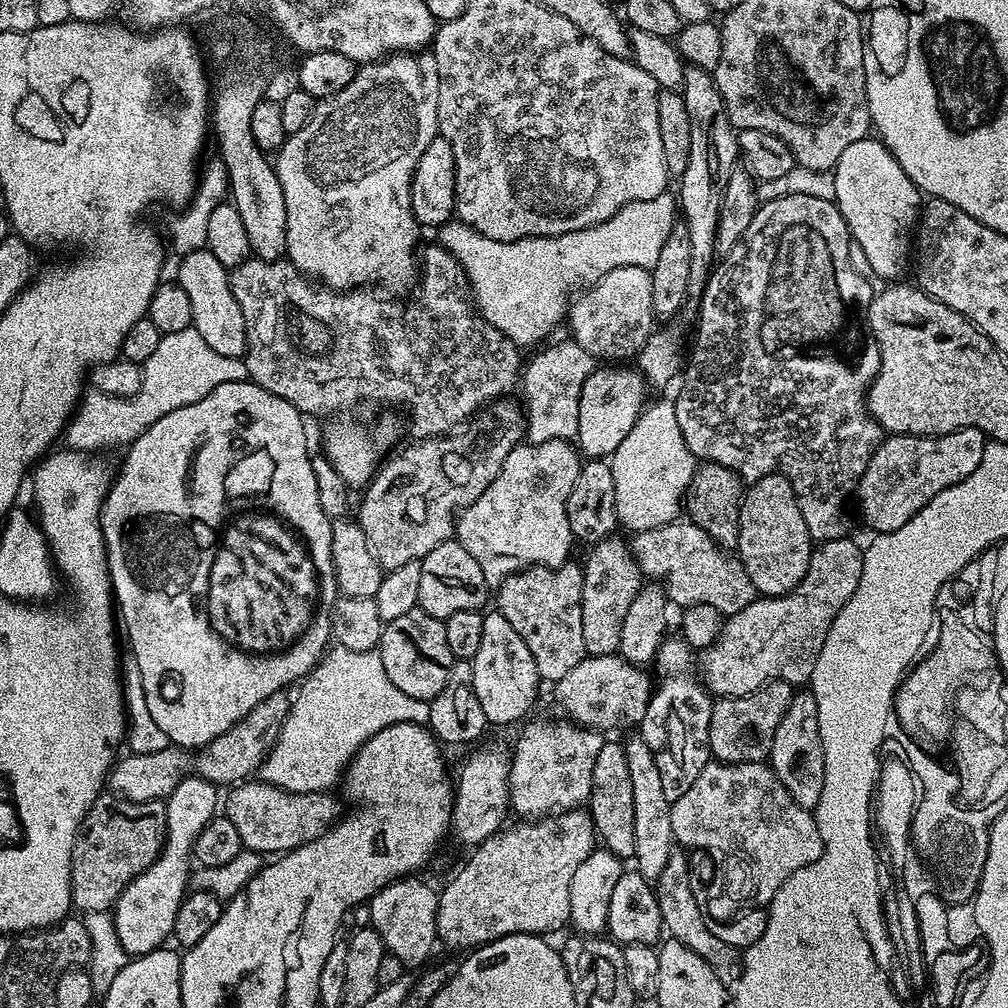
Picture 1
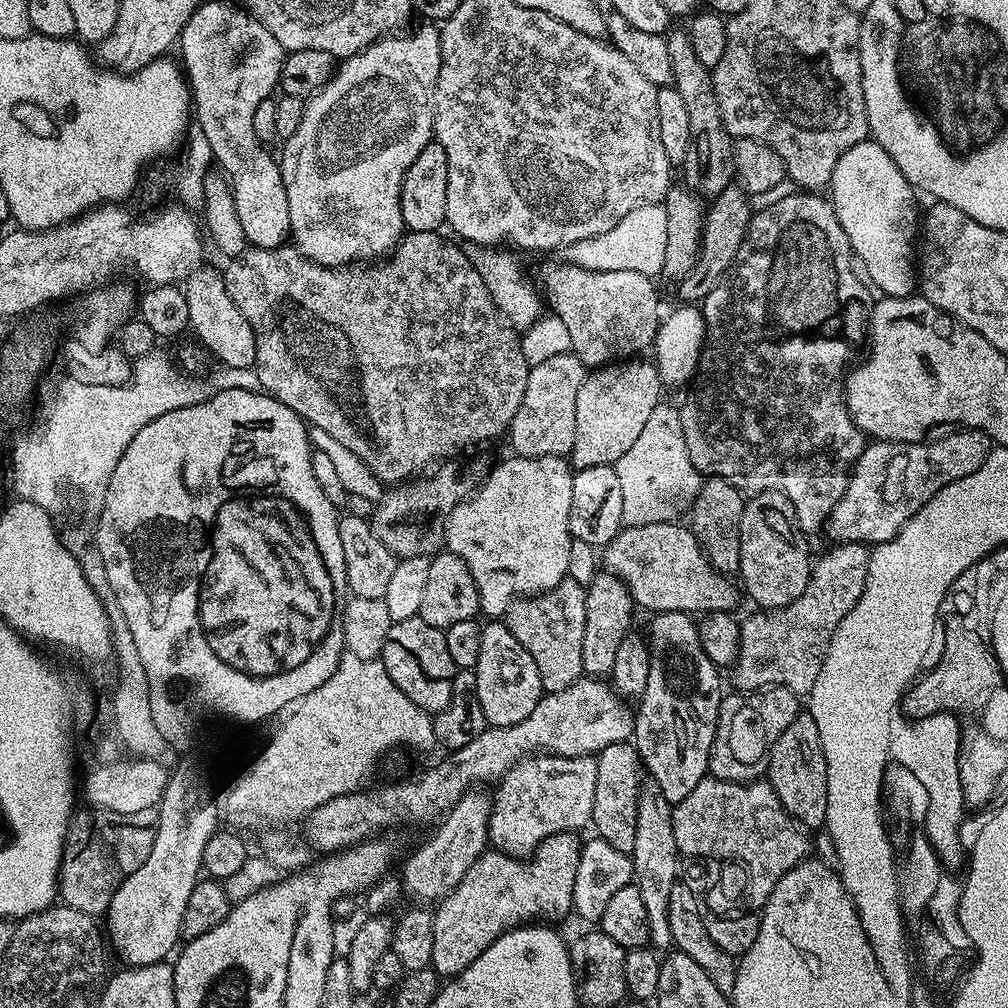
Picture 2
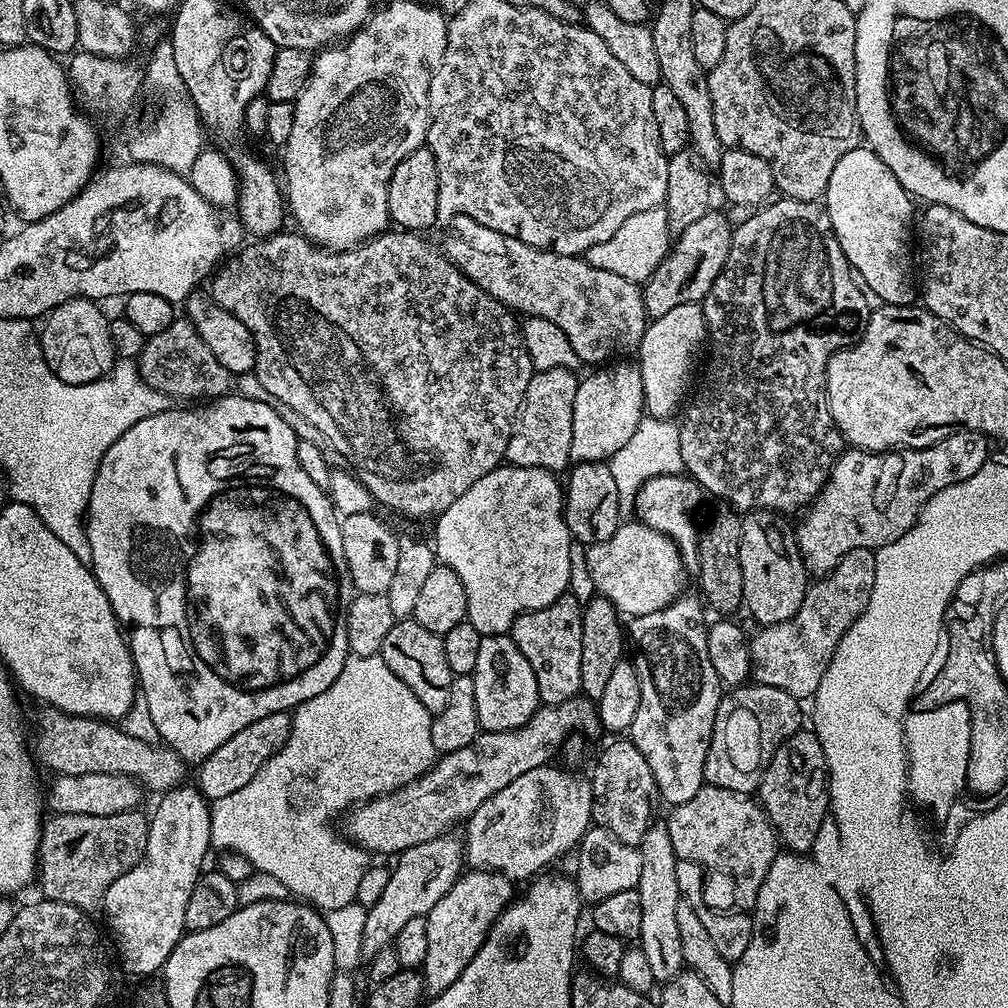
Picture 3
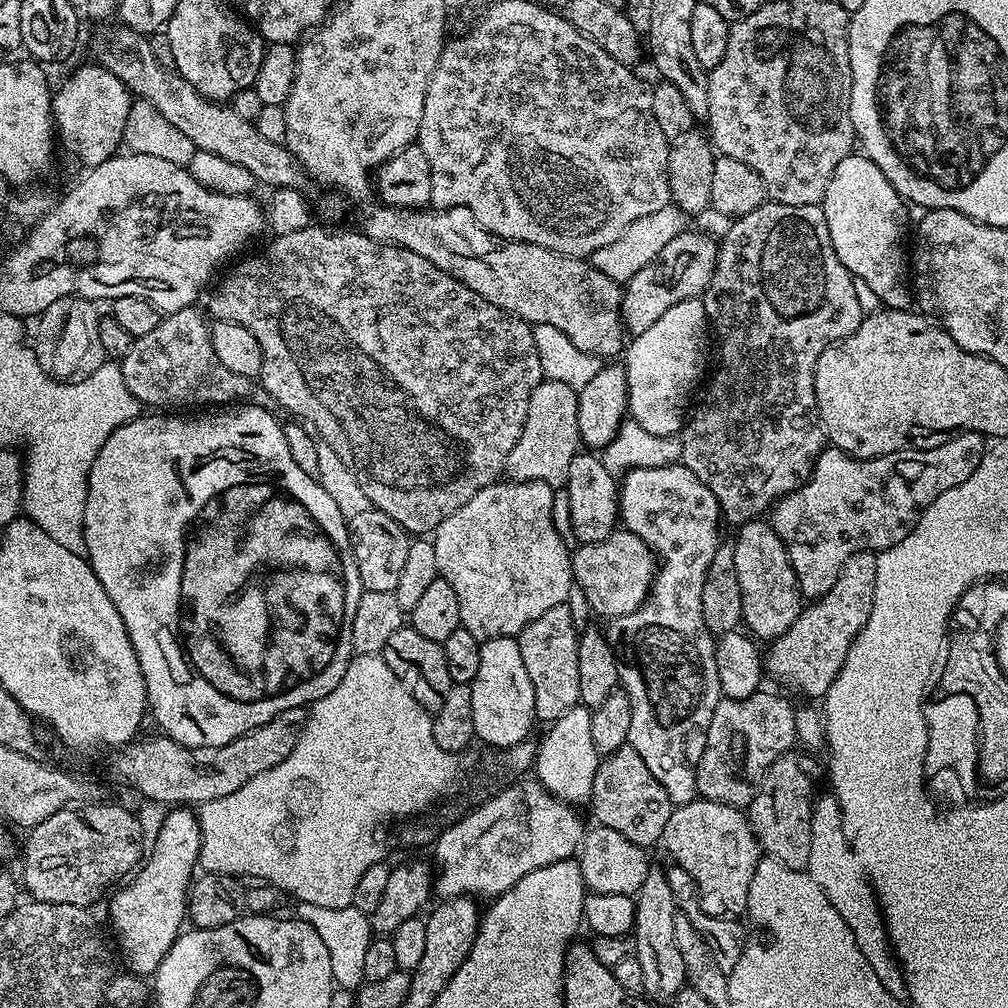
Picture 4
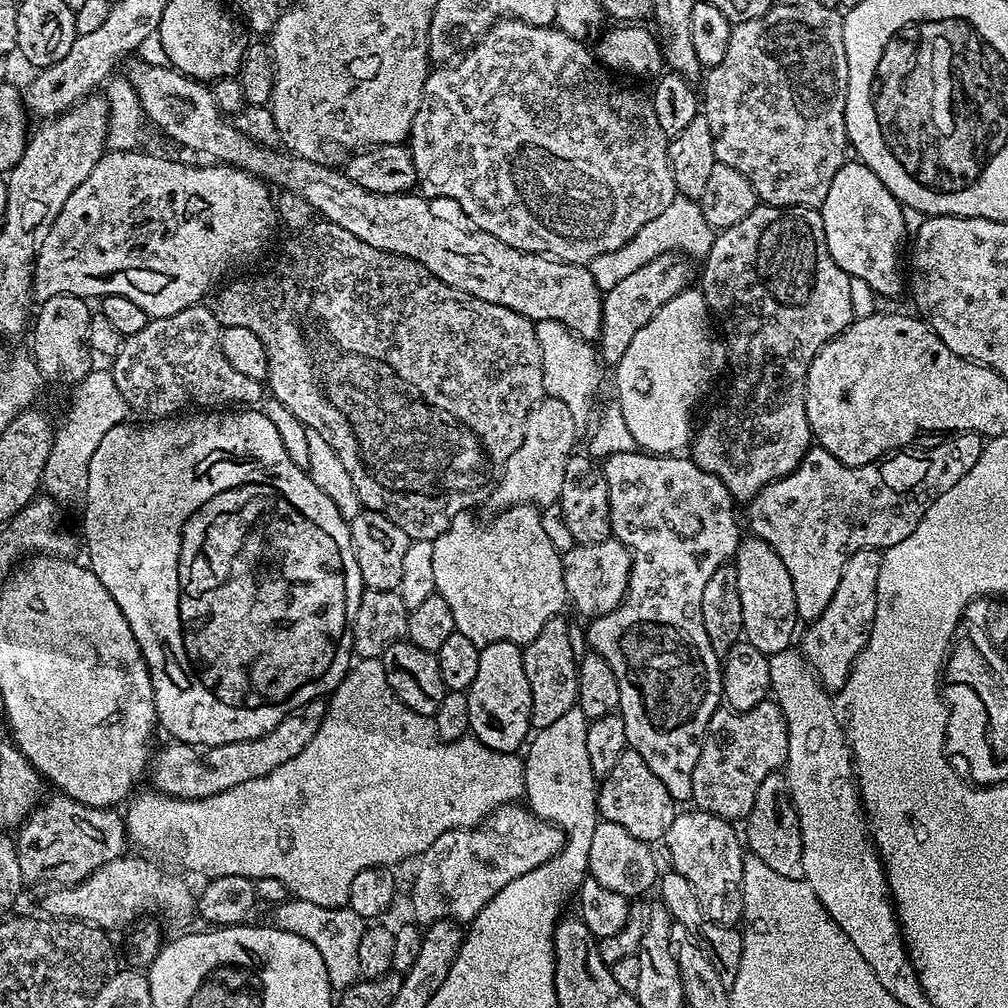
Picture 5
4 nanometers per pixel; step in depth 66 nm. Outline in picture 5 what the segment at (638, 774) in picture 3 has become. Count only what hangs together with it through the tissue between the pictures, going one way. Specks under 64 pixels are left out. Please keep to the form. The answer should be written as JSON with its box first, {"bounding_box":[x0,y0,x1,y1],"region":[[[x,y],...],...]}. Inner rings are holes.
{"bounding_box":[596,748,678,846],"region":[[[625,748],[622,758],[614,765],[614,770],[599,781],[596,794],[596,810],[600,820],[614,822],[614,826],[622,826],[629,834],[634,834],[642,843],[652,846],[663,841],[666,830],[670,830],[670,822],[674,822],[678,811],[678,802],[662,786],[658,774],[646,766],[642,754],[633,748]]]}

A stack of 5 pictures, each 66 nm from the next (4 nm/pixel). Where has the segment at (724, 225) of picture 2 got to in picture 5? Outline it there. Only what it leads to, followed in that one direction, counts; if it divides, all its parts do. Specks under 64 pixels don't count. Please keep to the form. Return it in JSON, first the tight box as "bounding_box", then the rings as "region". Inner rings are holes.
{"bounding_box":[598,252,693,366],"region":[[[667,252],[665,255],[651,260],[642,270],[636,270],[627,278],[622,278],[618,286],[607,289],[604,297],[604,310],[602,312],[602,326],[600,327],[600,338],[598,341],[598,355],[605,365],[615,366],[626,354],[626,346],[674,298],[693,283],[692,264],[687,255],[679,252]]]}

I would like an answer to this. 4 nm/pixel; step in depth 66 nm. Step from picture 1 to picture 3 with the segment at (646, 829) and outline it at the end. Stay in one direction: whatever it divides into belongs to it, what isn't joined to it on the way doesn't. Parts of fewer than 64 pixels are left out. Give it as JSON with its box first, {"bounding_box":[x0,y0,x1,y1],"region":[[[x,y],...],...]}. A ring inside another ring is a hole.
{"bounding_box":[636,822,685,982],"region":[[[653,822],[638,847],[642,858],[642,874],[636,887],[638,898],[642,898],[642,934],[638,947],[646,954],[650,974],[654,974],[657,982],[667,982],[685,967],[682,938],[678,935],[678,906],[682,903],[676,869],[678,857],[670,842],[667,823]]]}

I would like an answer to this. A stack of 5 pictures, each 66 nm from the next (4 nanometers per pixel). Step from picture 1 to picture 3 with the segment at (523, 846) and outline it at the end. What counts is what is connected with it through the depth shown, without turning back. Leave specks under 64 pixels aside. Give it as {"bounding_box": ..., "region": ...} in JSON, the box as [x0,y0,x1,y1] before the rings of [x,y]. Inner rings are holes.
{"bounding_box":[422,870,514,997],"region":[[[491,870],[465,871],[442,894],[442,899],[435,904],[424,917],[426,922],[426,958],[422,965],[424,990],[429,997],[442,994],[450,986],[454,986],[454,978],[470,966],[470,958],[478,954],[482,942],[486,942],[488,931],[494,922],[503,914],[505,908],[514,899],[513,881],[500,872]]]}

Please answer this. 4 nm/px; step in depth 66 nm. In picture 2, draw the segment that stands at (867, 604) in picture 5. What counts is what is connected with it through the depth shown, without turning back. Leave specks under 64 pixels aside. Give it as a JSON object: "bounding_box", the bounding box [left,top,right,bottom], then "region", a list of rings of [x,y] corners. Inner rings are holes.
{"bounding_box":[730,544,869,694],"region":[[[836,544],[821,560],[817,559],[813,563],[810,582],[806,590],[802,590],[802,598],[794,598],[794,602],[784,608],[756,610],[753,616],[743,617],[740,625],[740,649],[730,672],[741,693],[759,692],[766,688],[788,688],[797,694],[811,693],[814,681],[818,679],[818,670],[822,670],[830,638],[834,638],[834,630],[838,630],[838,622],[842,622],[842,618],[854,610],[858,598],[862,598],[868,577],[869,555],[869,545]]]}

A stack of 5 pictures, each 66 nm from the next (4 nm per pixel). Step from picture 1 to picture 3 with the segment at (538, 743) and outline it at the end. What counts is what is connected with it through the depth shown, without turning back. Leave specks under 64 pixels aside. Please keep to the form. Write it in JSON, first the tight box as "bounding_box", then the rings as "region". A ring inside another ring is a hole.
{"bounding_box":[462,767,593,882],"region":[[[552,767],[526,770],[526,774],[514,778],[510,786],[505,786],[498,790],[498,794],[486,798],[486,802],[482,802],[482,806],[478,806],[478,810],[474,810],[467,818],[468,829],[462,832],[462,843],[465,861],[473,869],[500,872],[513,882],[528,882],[537,874],[543,873],[547,864],[554,863],[559,856],[566,855],[571,848],[573,851],[579,845],[580,839],[587,834],[593,823],[592,781]]]}

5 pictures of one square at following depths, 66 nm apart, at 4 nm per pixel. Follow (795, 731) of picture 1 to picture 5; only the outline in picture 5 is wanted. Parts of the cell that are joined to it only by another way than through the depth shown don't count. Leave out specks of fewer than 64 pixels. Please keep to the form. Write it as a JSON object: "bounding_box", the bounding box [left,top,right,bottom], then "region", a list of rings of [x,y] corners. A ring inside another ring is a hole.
{"bounding_box":[746,774,804,879],"region":[[[784,774],[767,776],[758,786],[758,798],[754,798],[754,806],[746,818],[748,824],[748,840],[746,836],[746,848],[752,856],[762,858],[770,870],[782,874],[782,878],[801,879],[804,875],[802,870],[802,830],[796,817],[796,808],[792,804],[792,794],[788,790],[788,777]]]}

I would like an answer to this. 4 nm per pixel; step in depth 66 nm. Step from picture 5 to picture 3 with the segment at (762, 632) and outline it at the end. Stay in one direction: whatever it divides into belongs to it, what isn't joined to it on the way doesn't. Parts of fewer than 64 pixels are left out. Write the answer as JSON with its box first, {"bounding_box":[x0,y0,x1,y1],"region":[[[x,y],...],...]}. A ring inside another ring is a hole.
{"bounding_box":[742,508,810,625],"region":[[[757,508],[755,512],[747,513],[742,519],[742,590],[746,612],[757,620],[757,625],[777,624],[794,618],[794,614],[802,606],[802,598],[808,592],[810,573],[804,568],[800,547],[796,541],[795,527],[787,524],[781,513],[770,508]]]}

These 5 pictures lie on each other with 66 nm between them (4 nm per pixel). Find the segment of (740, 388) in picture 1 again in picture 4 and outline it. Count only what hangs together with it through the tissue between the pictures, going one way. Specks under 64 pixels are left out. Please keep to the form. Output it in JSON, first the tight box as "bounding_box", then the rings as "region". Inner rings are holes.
{"bounding_box":[678,202,866,526],"region":[[[765,202],[750,210],[750,214],[735,217],[729,224],[732,225],[729,226],[724,241],[721,239],[718,244],[714,278],[710,278],[710,286],[702,297],[715,343],[716,340],[720,343],[720,365],[717,366],[716,373],[708,384],[708,393],[705,394],[704,401],[696,409],[695,407],[691,409],[678,439],[682,463],[694,474],[698,474],[698,478],[702,478],[706,486],[710,486],[714,498],[718,498],[720,503],[721,517],[727,523],[729,520],[733,526],[739,526],[767,513],[780,497],[798,490],[808,480],[816,457],[826,447],[824,429],[819,423],[814,422],[818,416],[814,390],[816,359],[837,340],[845,340],[850,334],[854,334],[854,330],[858,330],[866,315],[866,308],[860,305],[860,296],[856,293],[857,281],[852,273],[846,270],[846,266],[842,266],[838,254],[834,254],[834,242],[830,242],[830,230],[826,226],[824,209],[821,205],[786,206]]]}

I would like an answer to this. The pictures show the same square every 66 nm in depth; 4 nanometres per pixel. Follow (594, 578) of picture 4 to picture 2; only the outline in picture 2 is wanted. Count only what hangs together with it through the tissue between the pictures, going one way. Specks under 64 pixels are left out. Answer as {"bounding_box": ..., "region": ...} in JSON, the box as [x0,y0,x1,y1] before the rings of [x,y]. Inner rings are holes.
{"bounding_box":[602,522,742,613],"region":[[[669,522],[621,527],[620,533],[602,549],[603,567],[628,587],[633,605],[640,607],[641,604],[649,608],[649,613],[732,612],[740,596],[742,600],[737,581],[710,566],[691,527],[684,525],[683,528],[682,525],[680,522]]]}

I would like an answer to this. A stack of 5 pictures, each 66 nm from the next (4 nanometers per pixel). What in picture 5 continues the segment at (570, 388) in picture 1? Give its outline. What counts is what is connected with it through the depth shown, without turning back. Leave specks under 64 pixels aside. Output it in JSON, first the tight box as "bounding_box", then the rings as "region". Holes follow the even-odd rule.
{"bounding_box":[490,398,578,510],"region":[[[544,398],[539,404],[535,404],[526,422],[522,446],[518,446],[518,450],[510,454],[500,475],[500,481],[492,491],[490,504],[493,504],[496,510],[513,508],[519,504],[555,505],[562,494],[566,462],[577,451],[576,432],[578,426],[569,408],[566,407],[566,402]]]}

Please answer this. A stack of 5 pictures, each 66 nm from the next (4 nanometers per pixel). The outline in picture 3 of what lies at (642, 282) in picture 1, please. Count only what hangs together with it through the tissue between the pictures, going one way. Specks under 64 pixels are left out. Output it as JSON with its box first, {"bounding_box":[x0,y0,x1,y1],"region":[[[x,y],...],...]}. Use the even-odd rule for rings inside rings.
{"bounding_box":[442,216,650,366],"region":[[[457,216],[451,221],[450,228],[453,228],[452,236],[445,238],[442,251],[451,264],[458,266],[466,278],[473,280],[478,287],[486,290],[486,294],[490,294],[499,304],[505,304],[513,313],[524,312],[525,317],[537,316],[546,318],[546,322],[554,322],[554,326],[570,338],[574,354],[578,354],[585,365],[600,366],[613,358],[627,357],[631,348],[632,351],[639,349],[650,317],[637,281],[622,278],[622,274],[610,274],[610,270],[598,270],[598,266],[590,266],[587,259],[578,256],[563,256],[535,248],[518,238],[490,230],[469,216]]]}

